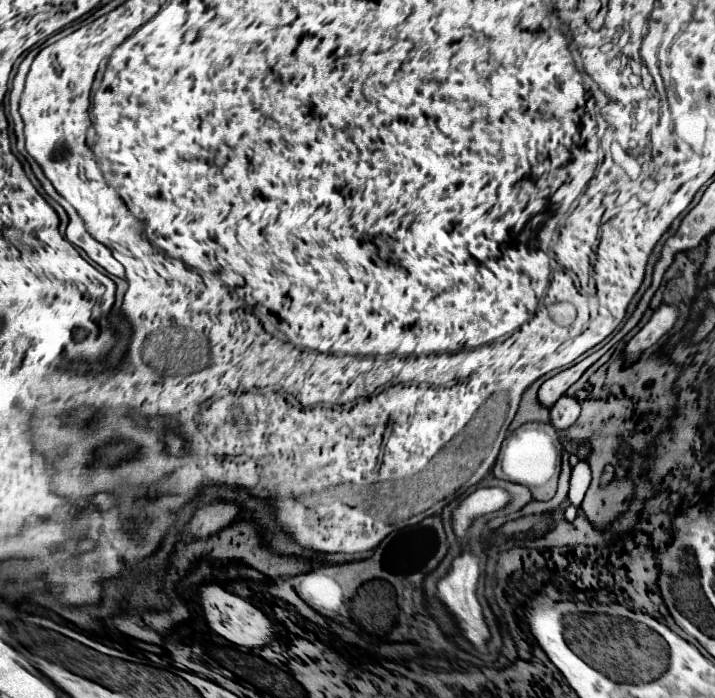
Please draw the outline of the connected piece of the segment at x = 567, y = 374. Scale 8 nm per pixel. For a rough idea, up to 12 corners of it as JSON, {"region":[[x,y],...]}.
{"region":[[602,351],[544,381],[538,405],[552,409]]}

